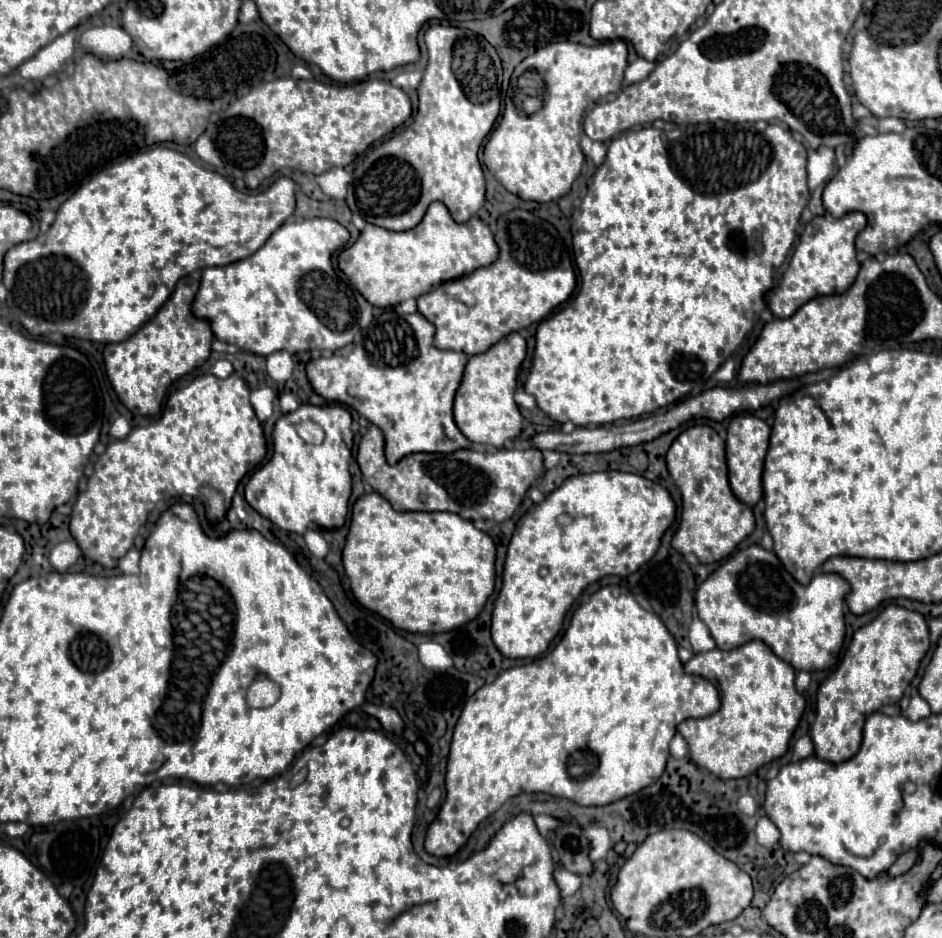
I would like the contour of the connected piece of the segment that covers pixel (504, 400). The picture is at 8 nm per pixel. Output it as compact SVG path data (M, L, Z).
M510 333L494 343L486 353L468 357L462 383L454 397L454 421L472 443L500 449L506 439L514 439L516 435L520 435L522 415L514 401L514 389L524 357L526 341L524 337L520 337L520 333Z

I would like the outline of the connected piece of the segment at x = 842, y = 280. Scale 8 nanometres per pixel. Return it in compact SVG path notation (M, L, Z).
M852 211L840 219L814 217L806 223L796 251L790 259L790 269L784 271L778 287L766 293L766 305L776 317L790 317L796 309L800 309L806 301L816 295L834 295L844 293L856 279L860 263L856 259L854 239L866 227L866 215L860 211Z

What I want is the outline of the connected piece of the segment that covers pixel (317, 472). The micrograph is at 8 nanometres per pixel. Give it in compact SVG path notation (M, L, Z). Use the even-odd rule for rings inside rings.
M300 405L296 411L282 415L272 431L272 459L262 465L244 487L244 495L250 507L280 529L300 535L306 529L342 527L348 515L348 499L352 489L352 479L348 471L352 451L348 443L352 443L354 435L350 425L352 417L342 405ZM304 421L312 421L324 429L326 437L322 445L306 445L306 441L296 433L294 425Z

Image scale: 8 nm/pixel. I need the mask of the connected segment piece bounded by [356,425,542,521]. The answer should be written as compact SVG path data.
M368 425L366 435L358 445L358 465L366 483L372 485L396 511L450 511L458 513L464 519L492 519L506 521L518 509L524 493L534 485L542 473L542 453L538 449L524 451L506 451L500 449L496 453L460 449L450 455L444 453L412 453L400 459L396 465L388 465L384 457L384 435L376 425Z

